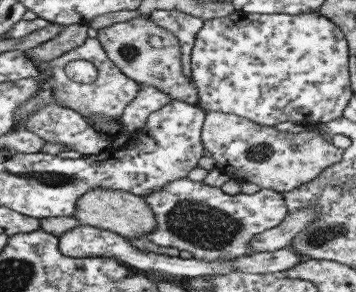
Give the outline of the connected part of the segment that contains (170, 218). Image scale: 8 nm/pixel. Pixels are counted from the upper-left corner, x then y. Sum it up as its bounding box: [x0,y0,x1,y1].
[142,177,288,262]

